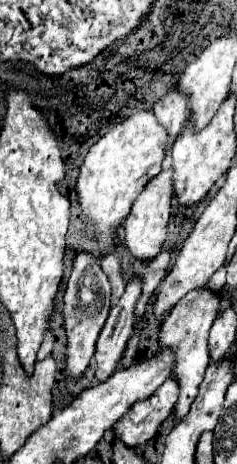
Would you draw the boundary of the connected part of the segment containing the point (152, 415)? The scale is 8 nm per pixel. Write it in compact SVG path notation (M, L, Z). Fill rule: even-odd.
M165 380L159 390L155 390L147 400L135 402L131 410L119 418L113 426L113 440L121 440L129 448L137 448L149 442L159 424L171 416L173 404L177 402L177 384Z

